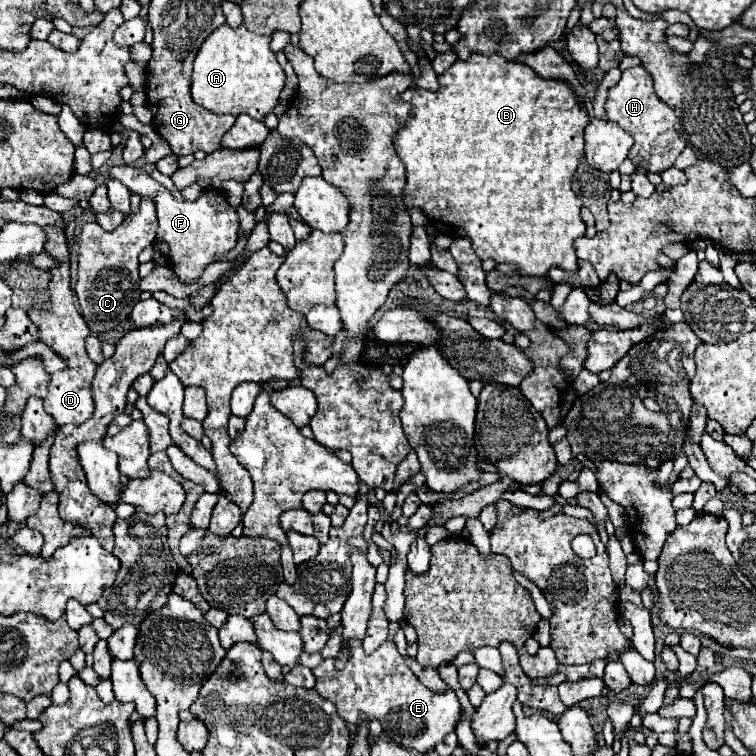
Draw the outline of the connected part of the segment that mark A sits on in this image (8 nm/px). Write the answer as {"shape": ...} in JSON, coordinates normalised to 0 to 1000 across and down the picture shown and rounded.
{"shape":[[[288,34],[265,61],[257,77],[254,93],[254,130],[259,138],[280,146],[283,151],[328,151],[347,159],[357,151],[368,135],[368,127],[378,111],[376,93],[370,90],[365,71],[357,66],[357,48],[328,42],[323,34],[304,37]]]}

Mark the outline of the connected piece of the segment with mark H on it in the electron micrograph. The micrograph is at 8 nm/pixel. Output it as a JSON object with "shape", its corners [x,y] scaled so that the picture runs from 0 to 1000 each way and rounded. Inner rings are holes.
{"shape":[[[836,87],[825,93],[820,108],[804,119],[802,153],[815,164],[820,164],[839,183],[839,193],[831,206],[839,212],[841,220],[852,217],[857,228],[876,228],[886,222],[894,206],[907,193],[907,188],[899,185],[897,175],[892,172],[892,159],[894,159],[892,143],[878,138],[868,127],[862,116],[862,101],[854,95],[852,87]]]}

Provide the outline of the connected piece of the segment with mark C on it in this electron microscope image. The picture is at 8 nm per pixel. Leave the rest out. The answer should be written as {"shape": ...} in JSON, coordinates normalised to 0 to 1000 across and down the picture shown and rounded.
{"shape":[[[188,265],[185,278],[172,283],[159,302],[138,307],[127,294],[114,294],[103,310],[103,365],[101,392],[108,405],[108,415],[119,423],[127,439],[153,437],[164,426],[177,402],[185,397],[185,365],[183,336],[190,325],[206,317],[206,275],[198,265]]]}

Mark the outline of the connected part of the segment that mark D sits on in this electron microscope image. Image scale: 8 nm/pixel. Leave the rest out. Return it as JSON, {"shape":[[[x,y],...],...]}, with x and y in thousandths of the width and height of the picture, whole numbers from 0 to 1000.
{"shape":[[[85,487],[69,495],[69,505],[61,524],[63,548],[71,550],[77,563],[108,561],[124,548],[122,516],[114,511],[111,500],[95,487]]]}

